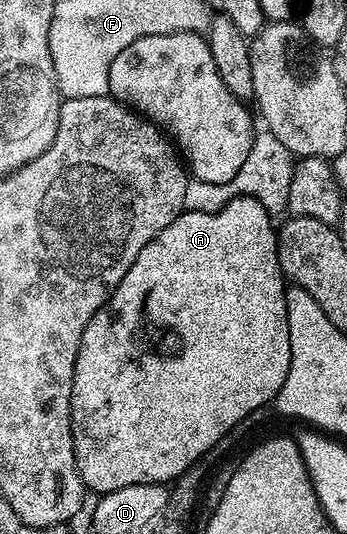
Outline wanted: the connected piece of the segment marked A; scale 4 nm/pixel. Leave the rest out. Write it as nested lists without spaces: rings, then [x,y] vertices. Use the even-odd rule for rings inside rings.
[[[236,197],[213,213],[183,211],[165,230],[158,232],[146,247],[142,247],[142,251],[138,251],[138,259],[130,263],[130,271],[122,275],[106,304],[96,312],[94,319],[90,319],[90,323],[86,323],[86,331],[82,331],[82,343],[78,347],[78,359],[74,363],[70,399],[74,459],[85,490],[103,495],[118,491],[118,487],[134,487],[138,483],[163,485],[175,482],[190,466],[207,455],[236,424],[241,423],[250,411],[275,402],[282,383],[286,383],[292,352],[288,326],[290,306],[284,294],[286,278],[278,263],[278,229],[275,224],[272,226],[272,222],[273,215],[258,199],[252,197]]]

